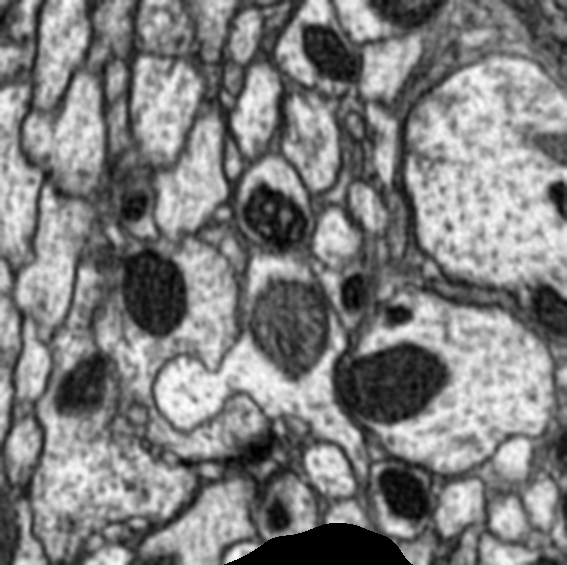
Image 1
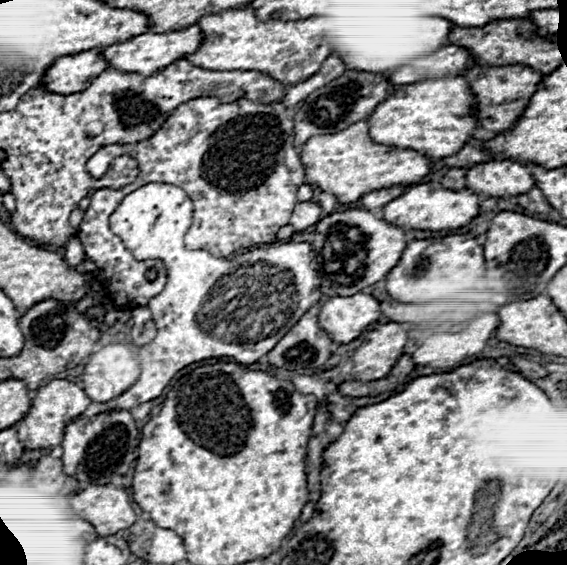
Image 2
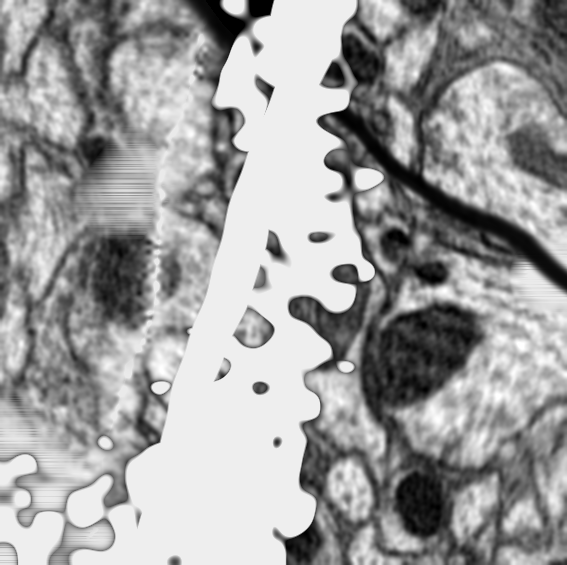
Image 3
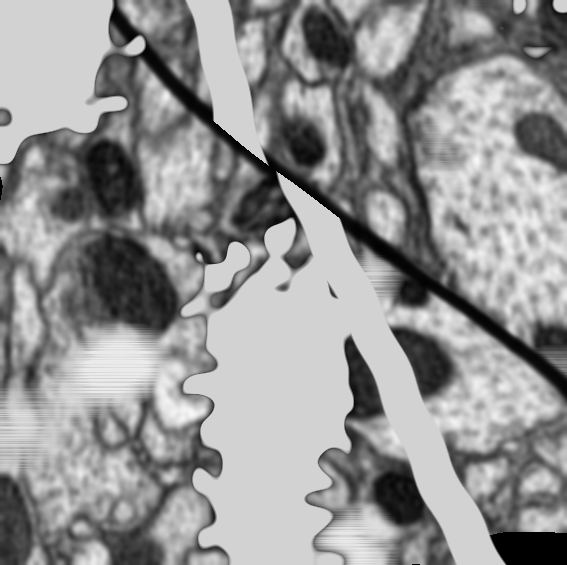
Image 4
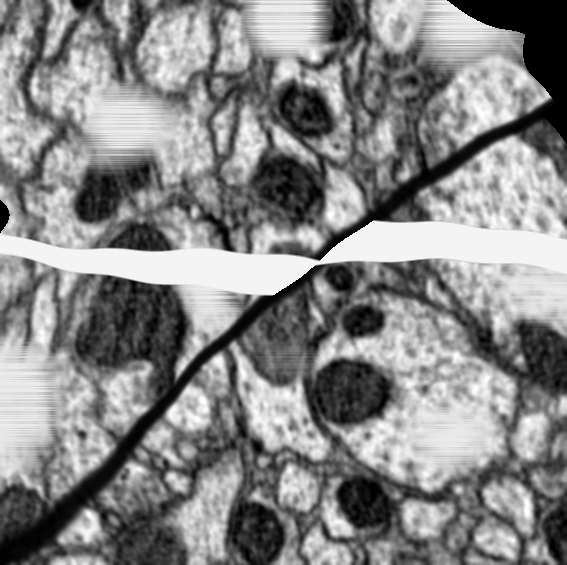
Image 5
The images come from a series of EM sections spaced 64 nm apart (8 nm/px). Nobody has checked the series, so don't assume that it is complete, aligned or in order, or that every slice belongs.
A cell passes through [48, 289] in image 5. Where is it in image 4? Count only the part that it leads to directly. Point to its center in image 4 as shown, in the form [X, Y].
[28, 326]

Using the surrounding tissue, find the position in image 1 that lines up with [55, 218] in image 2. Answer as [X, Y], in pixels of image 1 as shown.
[163, 482]

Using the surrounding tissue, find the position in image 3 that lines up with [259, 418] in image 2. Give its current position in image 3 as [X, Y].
[448, 297]

